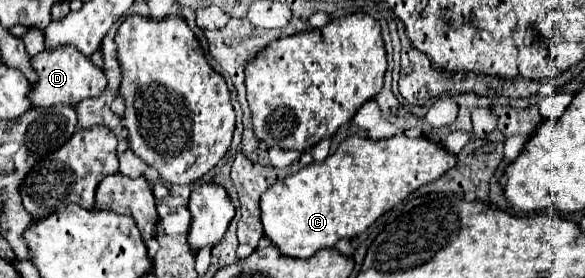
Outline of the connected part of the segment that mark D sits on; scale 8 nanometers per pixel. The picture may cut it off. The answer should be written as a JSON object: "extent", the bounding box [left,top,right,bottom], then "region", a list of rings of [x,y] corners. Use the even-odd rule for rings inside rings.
{"extent":[29,46,107,108],"region":[[[63,46],[57,50],[43,50],[31,58],[31,66],[37,72],[37,82],[31,86],[31,92],[29,92],[33,106],[41,106],[41,108],[55,106],[55,104],[75,106],[85,98],[99,96],[107,86],[107,78],[103,70],[95,68],[91,64],[91,58],[83,56],[77,48],[71,48],[71,46]]]}

